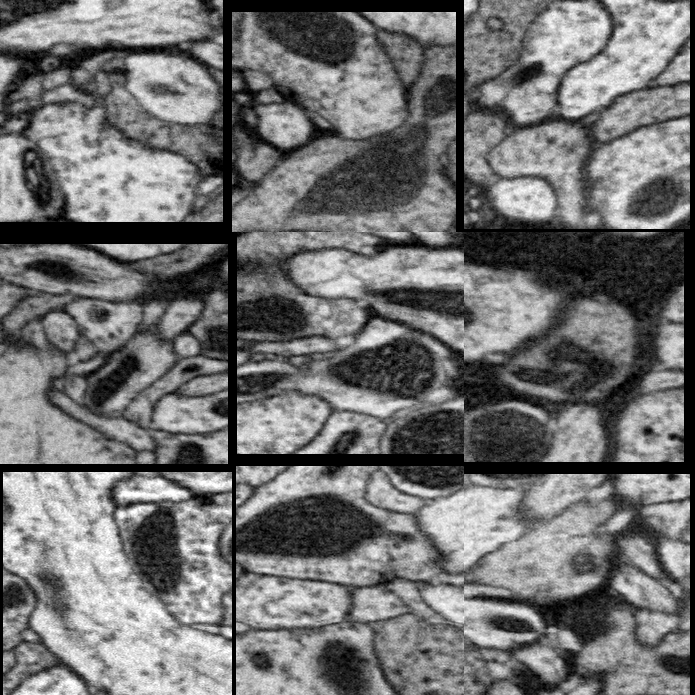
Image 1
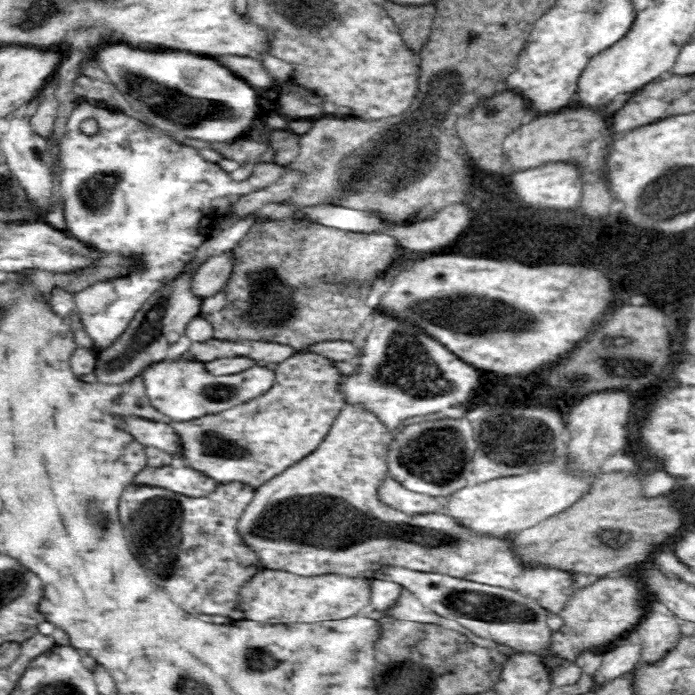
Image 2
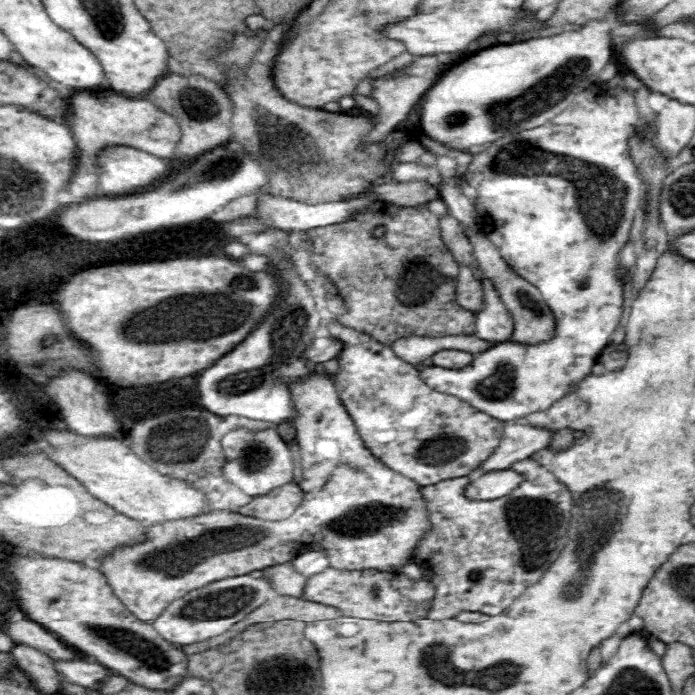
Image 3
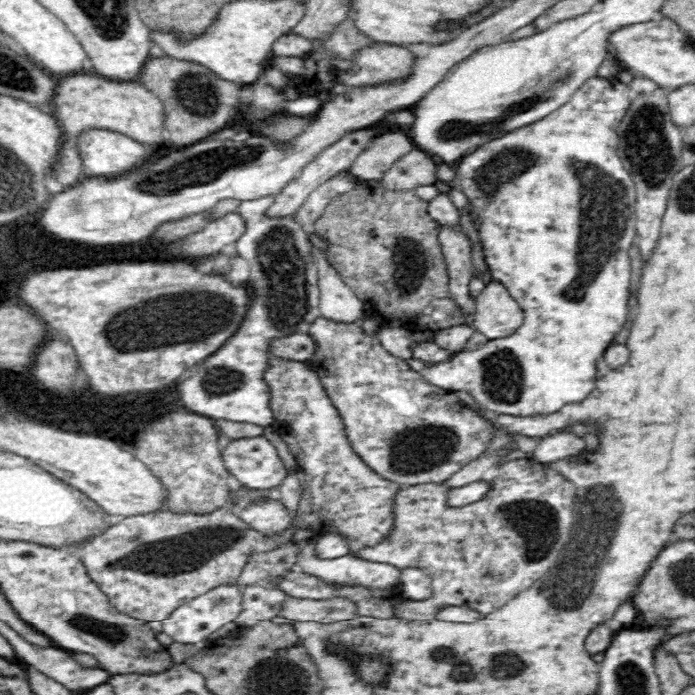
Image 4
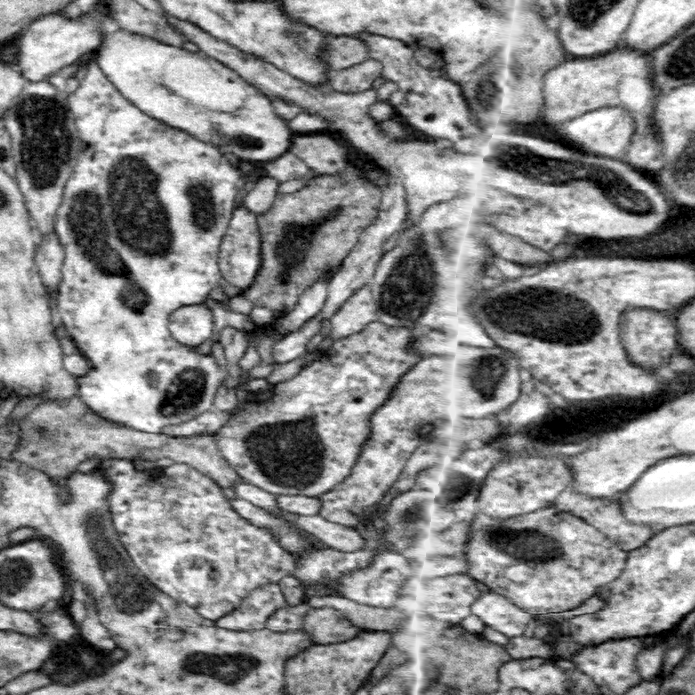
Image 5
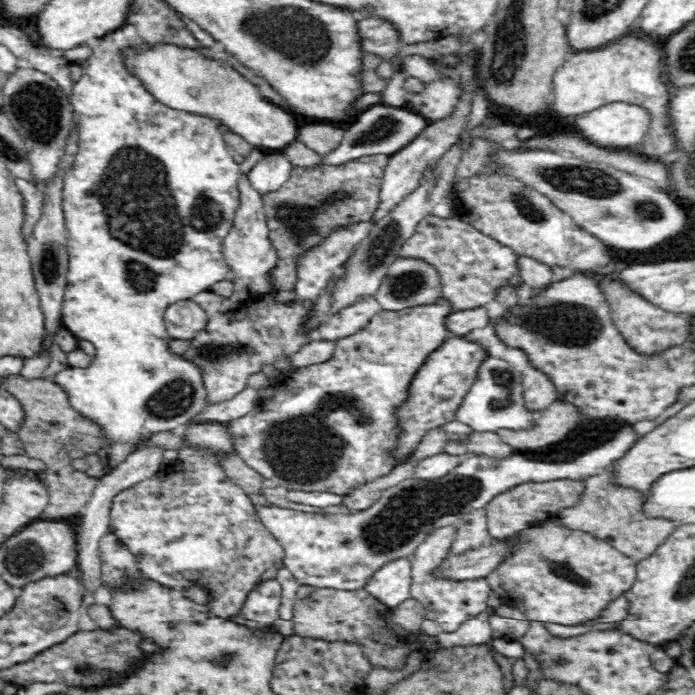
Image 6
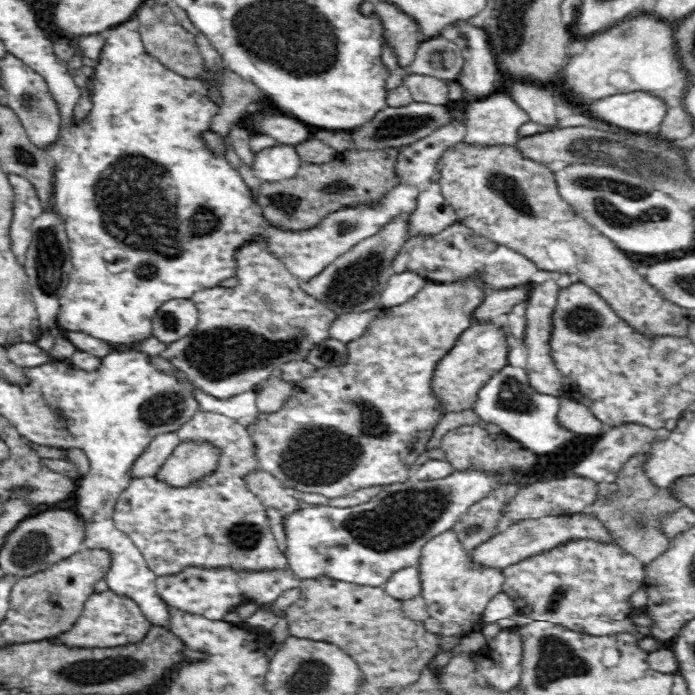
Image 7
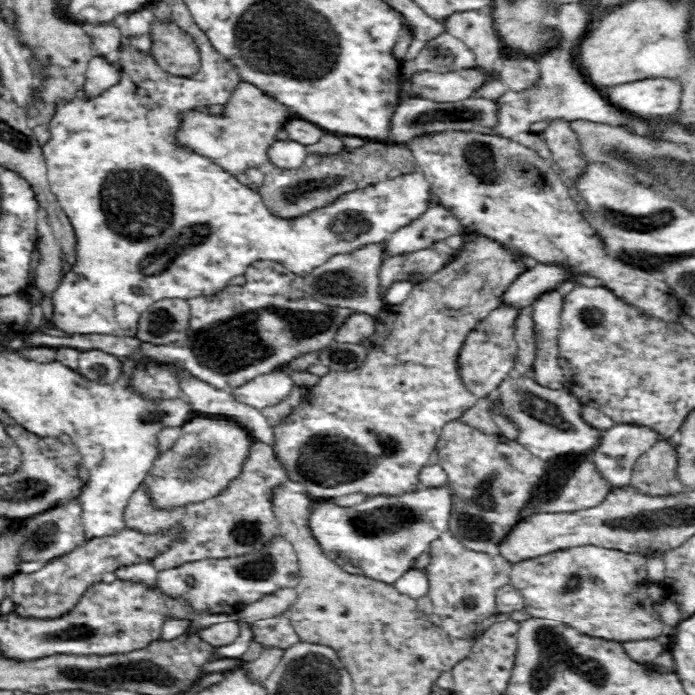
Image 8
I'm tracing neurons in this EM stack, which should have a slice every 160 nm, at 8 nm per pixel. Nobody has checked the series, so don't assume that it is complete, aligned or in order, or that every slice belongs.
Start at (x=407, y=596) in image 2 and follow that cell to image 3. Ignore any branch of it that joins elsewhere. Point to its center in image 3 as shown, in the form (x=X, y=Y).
(x=278, y=608)

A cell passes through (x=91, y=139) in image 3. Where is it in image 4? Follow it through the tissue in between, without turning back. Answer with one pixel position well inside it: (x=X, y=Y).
(x=81, y=103)

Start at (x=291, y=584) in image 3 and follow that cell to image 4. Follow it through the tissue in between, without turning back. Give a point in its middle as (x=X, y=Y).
(x=261, y=569)

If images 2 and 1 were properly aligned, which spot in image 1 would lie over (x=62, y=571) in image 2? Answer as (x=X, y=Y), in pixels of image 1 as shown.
(x=64, y=579)

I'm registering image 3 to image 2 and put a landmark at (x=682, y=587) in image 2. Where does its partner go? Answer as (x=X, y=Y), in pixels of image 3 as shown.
(x=12, y=587)

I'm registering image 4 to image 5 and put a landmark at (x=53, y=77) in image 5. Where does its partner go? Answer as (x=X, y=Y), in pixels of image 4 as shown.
(x=640, y=70)

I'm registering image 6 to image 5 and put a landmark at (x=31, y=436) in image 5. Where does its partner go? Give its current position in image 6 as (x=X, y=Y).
(x=32, y=429)

